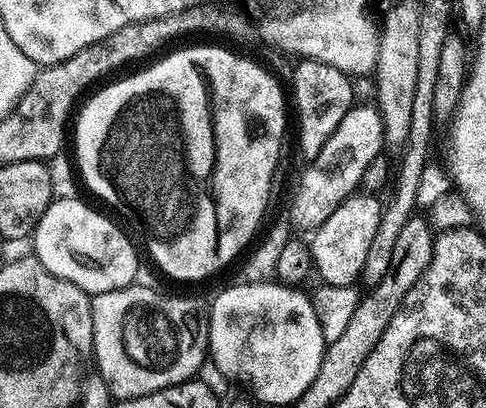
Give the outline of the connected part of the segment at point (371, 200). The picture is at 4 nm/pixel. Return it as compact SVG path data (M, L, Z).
M356 192L339 205L337 212L333 212L325 224L314 230L309 238L311 260L314 273L320 274L324 283L354 287L360 281L365 256L381 223L382 211L383 202L374 193Z

